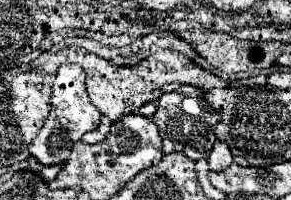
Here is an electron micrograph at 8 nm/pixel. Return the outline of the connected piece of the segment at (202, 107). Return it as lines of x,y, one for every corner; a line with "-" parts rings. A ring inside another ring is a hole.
183,85
157,99
157,113
153,115
153,121
163,139
163,153
183,151
189,159
197,161
209,157
215,143
213,131
221,121
221,115
211,109
211,105
205,101
205,93
199,87

